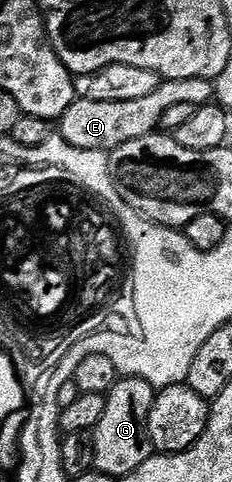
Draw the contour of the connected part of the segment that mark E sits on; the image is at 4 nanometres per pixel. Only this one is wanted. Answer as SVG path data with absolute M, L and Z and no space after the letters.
M204 78L163 80L155 93L129 102L88 102L75 99L74 104L68 106L68 110L64 110L60 121L60 135L64 138L64 142L80 146L80 150L111 153L124 146L124 142L136 142L136 138L155 135L159 131L164 114L168 114L172 106L181 104L201 106L213 100L214 85Z

